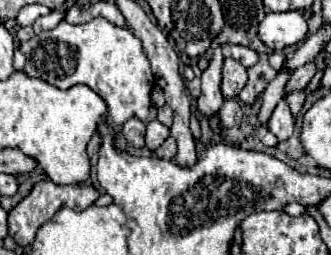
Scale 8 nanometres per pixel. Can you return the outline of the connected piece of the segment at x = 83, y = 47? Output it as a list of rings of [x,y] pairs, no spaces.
[[[94,18],[80,26],[62,22],[20,44],[20,50],[26,58],[24,72],[28,76],[46,80],[60,90],[76,84],[90,86],[108,104],[108,120],[112,124],[122,126],[132,116],[142,122],[148,120],[154,74],[144,56],[142,42],[128,28],[118,28],[104,18]]]

